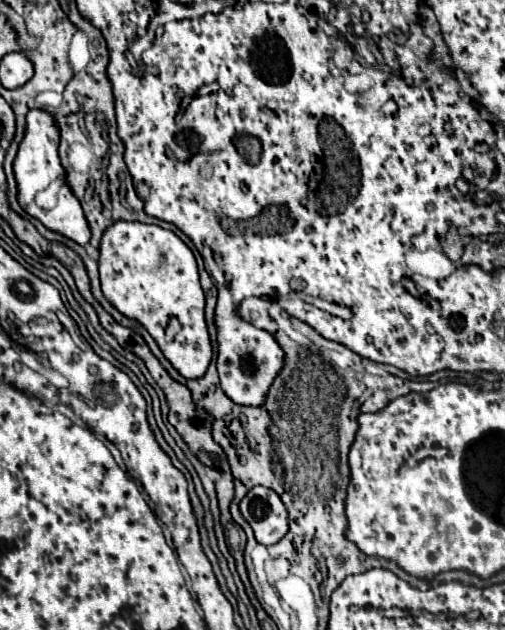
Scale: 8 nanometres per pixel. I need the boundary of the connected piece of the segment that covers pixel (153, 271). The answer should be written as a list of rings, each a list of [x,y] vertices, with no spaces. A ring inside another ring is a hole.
[[[117,221],[103,233],[99,273],[101,289],[111,305],[123,315],[137,319],[185,379],[201,379],[213,359],[213,347],[205,323],[205,295],[193,251],[173,231],[159,225]],[[170,316],[185,325],[181,325],[181,331],[171,341],[165,341]]]

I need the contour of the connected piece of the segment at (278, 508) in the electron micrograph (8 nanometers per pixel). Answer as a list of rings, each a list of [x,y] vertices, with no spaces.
[[[253,487],[241,501],[241,513],[251,523],[255,539],[263,545],[281,541],[289,531],[289,513],[281,497],[269,487]]]

